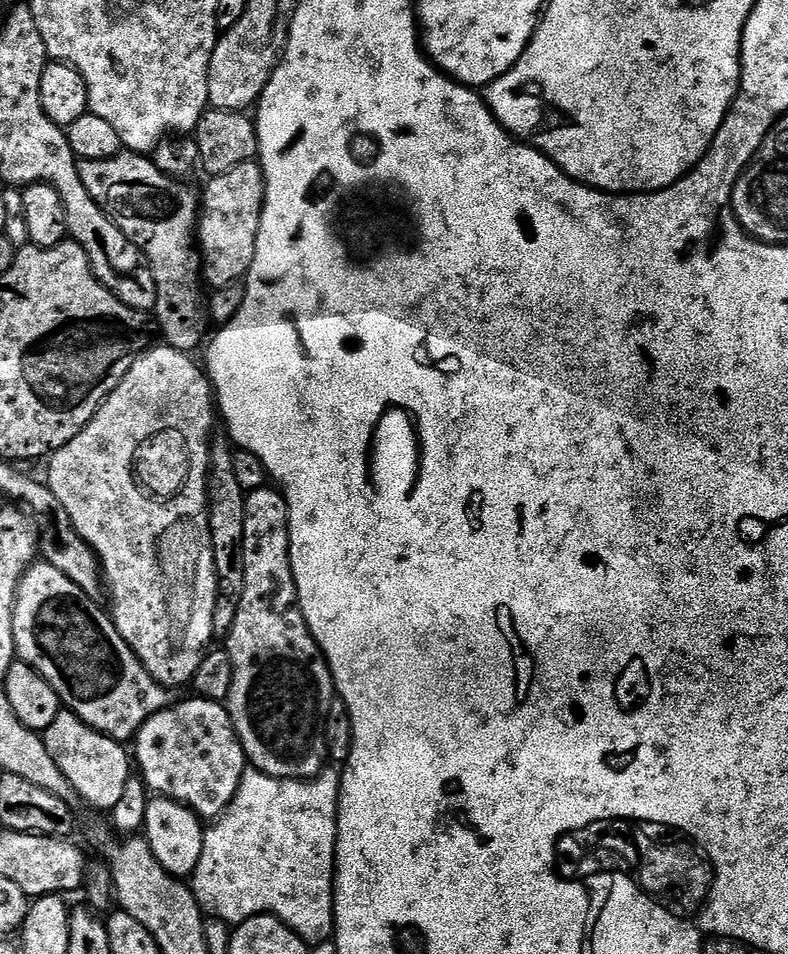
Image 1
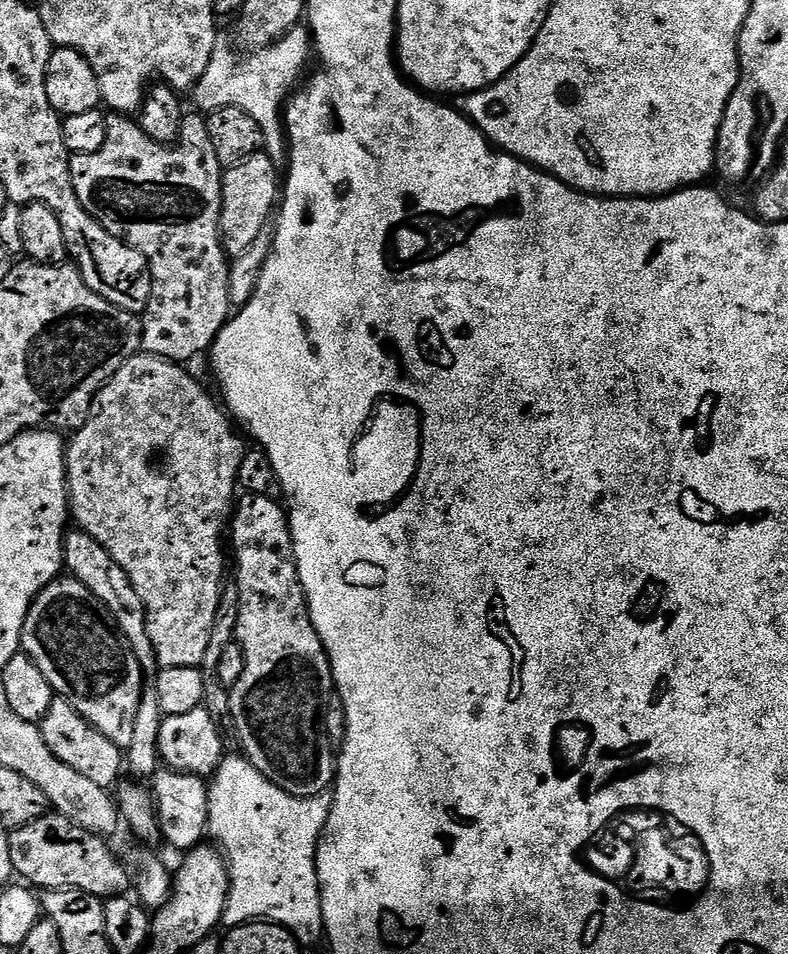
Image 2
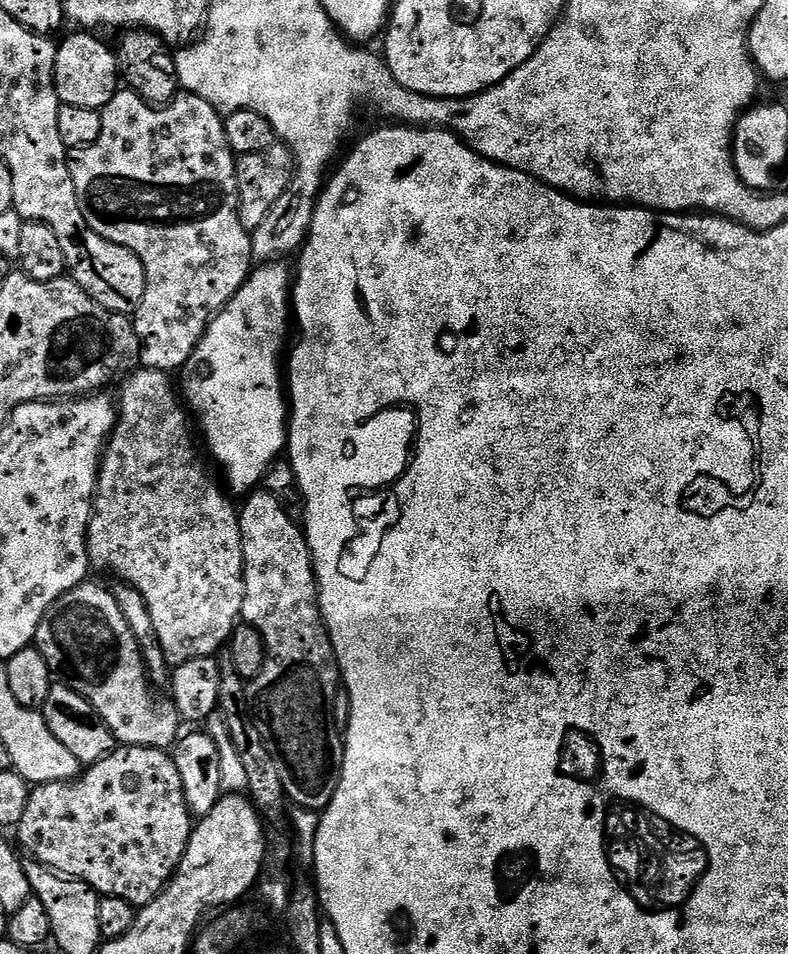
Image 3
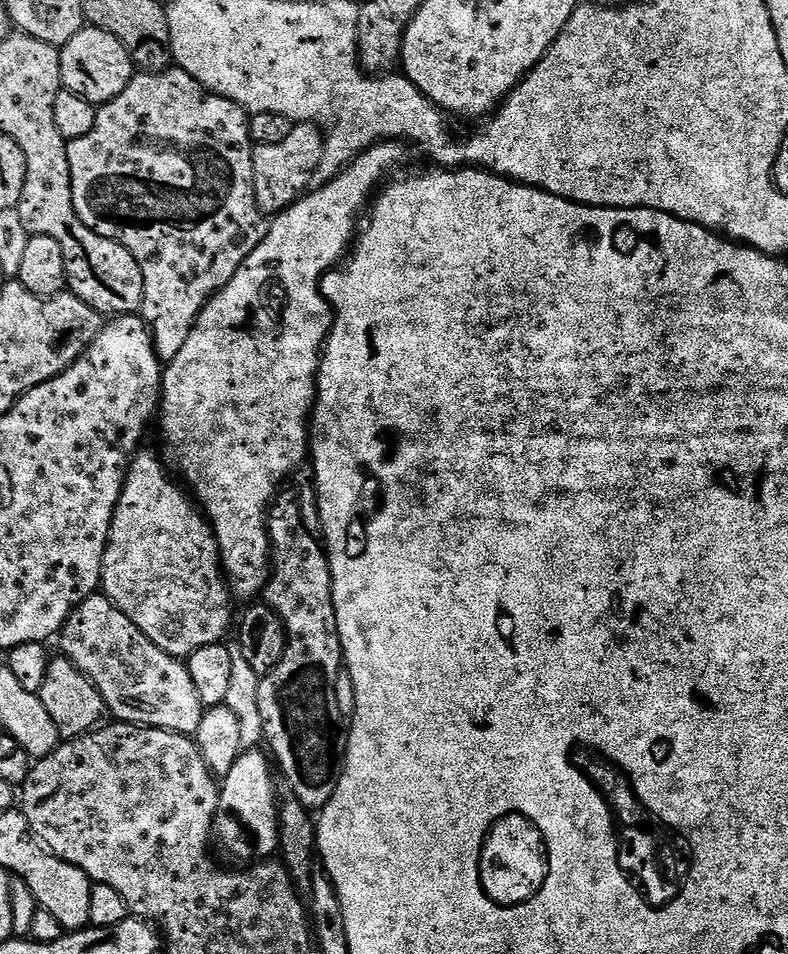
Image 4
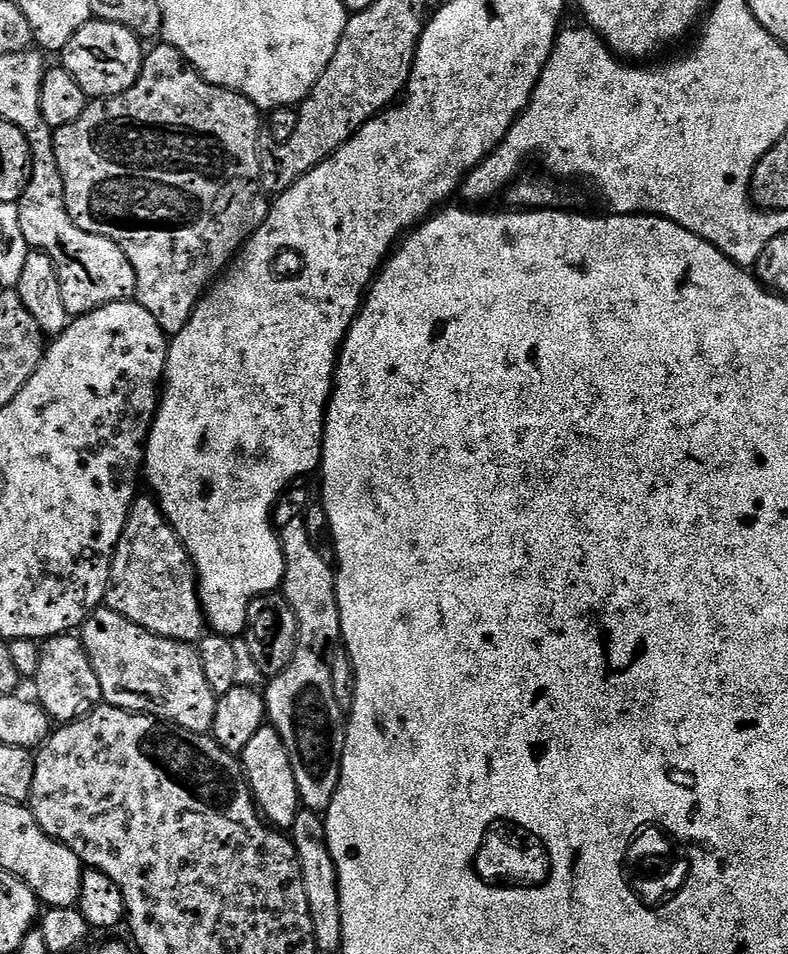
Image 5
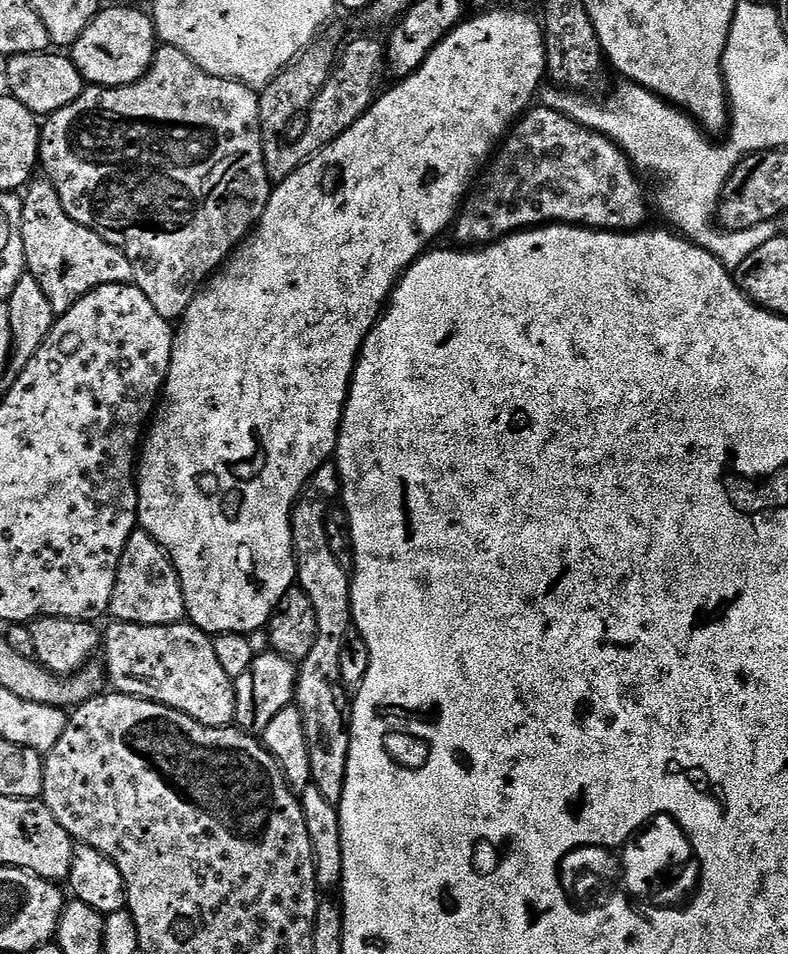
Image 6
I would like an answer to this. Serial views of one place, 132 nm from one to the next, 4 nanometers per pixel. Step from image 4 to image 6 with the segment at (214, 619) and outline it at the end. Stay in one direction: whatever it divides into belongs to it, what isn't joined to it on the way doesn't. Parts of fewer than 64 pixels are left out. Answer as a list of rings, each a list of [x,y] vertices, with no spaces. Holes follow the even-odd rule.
[[[148,532],[130,534],[118,562],[118,578],[108,607],[111,619],[122,624],[178,624],[185,619],[182,582],[168,552]]]

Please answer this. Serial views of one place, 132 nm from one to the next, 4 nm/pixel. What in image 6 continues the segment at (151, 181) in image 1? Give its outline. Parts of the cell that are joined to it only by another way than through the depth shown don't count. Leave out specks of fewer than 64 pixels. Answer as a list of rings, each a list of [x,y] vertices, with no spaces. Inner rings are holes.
[[[167,46],[157,47],[156,58],[152,61],[151,68],[148,69],[148,73],[138,82],[127,84],[121,88],[85,87],[84,93],[74,102],[70,102],[70,106],[62,106],[62,110],[58,110],[54,115],[47,117],[47,119],[43,121],[40,129],[40,159],[38,164],[42,172],[44,168],[43,175],[52,183],[54,190],[58,190],[58,198],[62,202],[62,206],[66,210],[68,217],[74,222],[78,222],[82,226],[94,230],[94,234],[98,234],[106,242],[110,242],[114,247],[124,251],[132,267],[132,280],[136,287],[142,290],[142,294],[146,294],[146,298],[150,298],[150,303],[153,304],[154,310],[158,310],[158,314],[162,314],[162,318],[166,318],[170,322],[179,321],[181,317],[183,317],[184,311],[188,309],[190,302],[196,297],[197,292],[204,287],[212,273],[217,271],[217,269],[223,265],[224,261],[240,247],[242,241],[248,237],[248,233],[255,228],[258,221],[262,218],[262,214],[266,210],[268,196],[273,190],[273,185],[271,183],[268,184],[268,176],[270,180],[270,169],[268,169],[264,161],[264,139],[262,138],[262,130],[260,129],[260,97],[257,89],[250,88],[246,84],[239,84],[236,80],[227,80],[226,78],[218,78],[214,74],[206,74],[190,58],[186,58],[186,54],[182,54],[182,50],[169,48]]]

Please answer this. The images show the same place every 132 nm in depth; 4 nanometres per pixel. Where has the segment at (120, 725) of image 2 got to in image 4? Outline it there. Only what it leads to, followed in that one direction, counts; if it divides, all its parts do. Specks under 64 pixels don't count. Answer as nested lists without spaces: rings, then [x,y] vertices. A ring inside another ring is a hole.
[[[107,595],[87,596],[60,627],[59,640],[59,651],[98,690],[104,699],[105,709],[111,715],[113,712],[117,721],[146,728],[161,728],[167,732],[181,732],[183,736],[192,736],[198,730],[198,722],[202,722],[206,709],[198,698],[198,692],[194,690],[187,663],[154,646],[140,625],[126,618],[126,614],[122,614],[122,610],[118,610]]]

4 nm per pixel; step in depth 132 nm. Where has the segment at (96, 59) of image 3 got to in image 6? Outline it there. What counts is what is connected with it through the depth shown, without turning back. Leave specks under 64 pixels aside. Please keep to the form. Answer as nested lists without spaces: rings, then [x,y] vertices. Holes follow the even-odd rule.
[[[105,7],[82,30],[82,38],[74,42],[70,55],[74,66],[89,85],[98,88],[121,88],[143,78],[156,58],[158,37],[151,15],[136,8]]]

